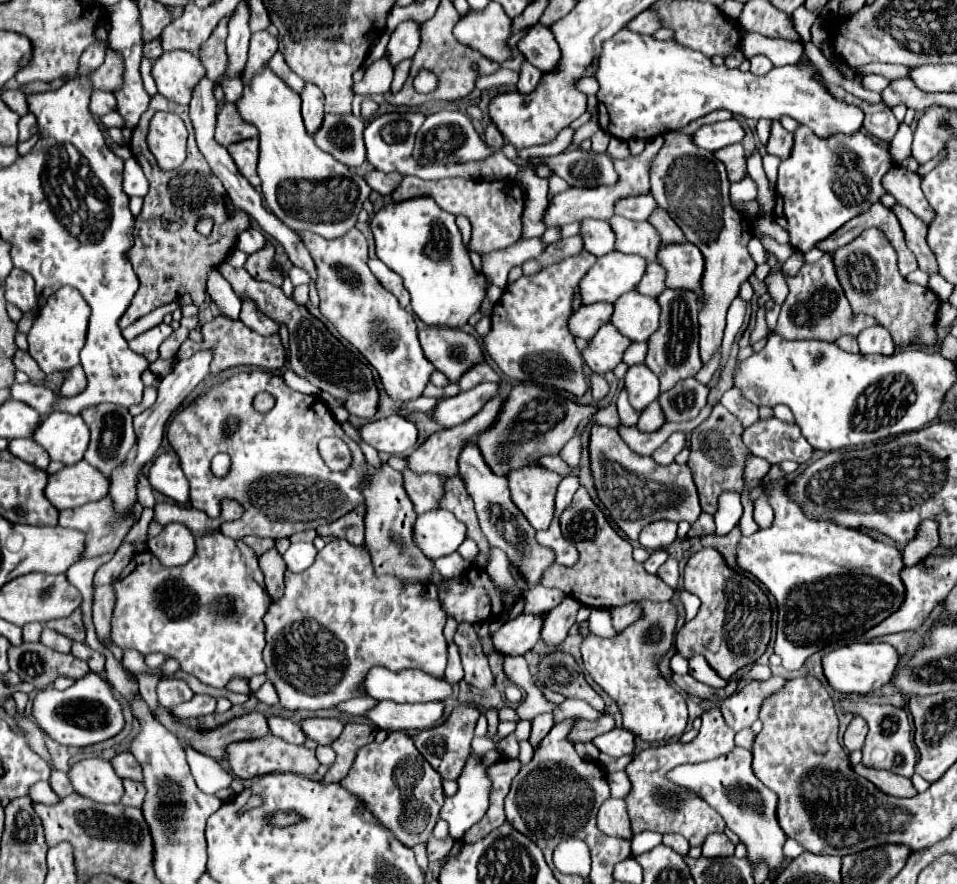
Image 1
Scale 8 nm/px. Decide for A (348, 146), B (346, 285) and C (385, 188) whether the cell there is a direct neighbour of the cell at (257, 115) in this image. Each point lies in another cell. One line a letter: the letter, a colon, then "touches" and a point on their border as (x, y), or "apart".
A: touches (331, 155)
B: touches (325, 236)
C: touches (367, 184)

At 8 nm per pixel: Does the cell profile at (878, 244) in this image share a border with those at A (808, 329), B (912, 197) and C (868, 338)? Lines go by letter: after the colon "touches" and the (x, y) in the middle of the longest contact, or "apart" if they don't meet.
A: touches (846, 295)
B: apart
C: touches (889, 333)

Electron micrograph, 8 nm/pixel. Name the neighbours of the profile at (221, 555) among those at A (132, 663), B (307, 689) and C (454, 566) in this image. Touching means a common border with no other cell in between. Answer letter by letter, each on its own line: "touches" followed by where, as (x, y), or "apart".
A: touches (134, 649)
B: touches (264, 637)
C: apart

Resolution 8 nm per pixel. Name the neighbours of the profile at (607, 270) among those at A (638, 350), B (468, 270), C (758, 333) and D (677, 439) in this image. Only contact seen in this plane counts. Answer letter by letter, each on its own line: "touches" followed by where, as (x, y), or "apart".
A: apart
B: apart
C: apart
D: apart

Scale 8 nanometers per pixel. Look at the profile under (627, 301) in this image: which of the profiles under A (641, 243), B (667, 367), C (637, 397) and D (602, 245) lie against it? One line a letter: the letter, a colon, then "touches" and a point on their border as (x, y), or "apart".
A: apart
B: touches (659, 319)
C: apart
D: apart

